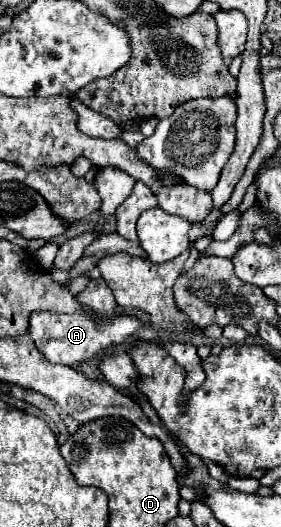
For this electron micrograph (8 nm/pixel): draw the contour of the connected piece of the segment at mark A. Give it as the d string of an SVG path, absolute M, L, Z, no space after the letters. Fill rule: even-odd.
M92 279L86 285L86 289L80 295L76 295L76 301L82 307L88 307L90 311L76 311L76 313L36 311L30 317L30 337L50 363L62 363L62 365L86 363L92 357L100 355L102 351L134 337L142 325L138 317L118 313L112 289L108 289L104 279Z

